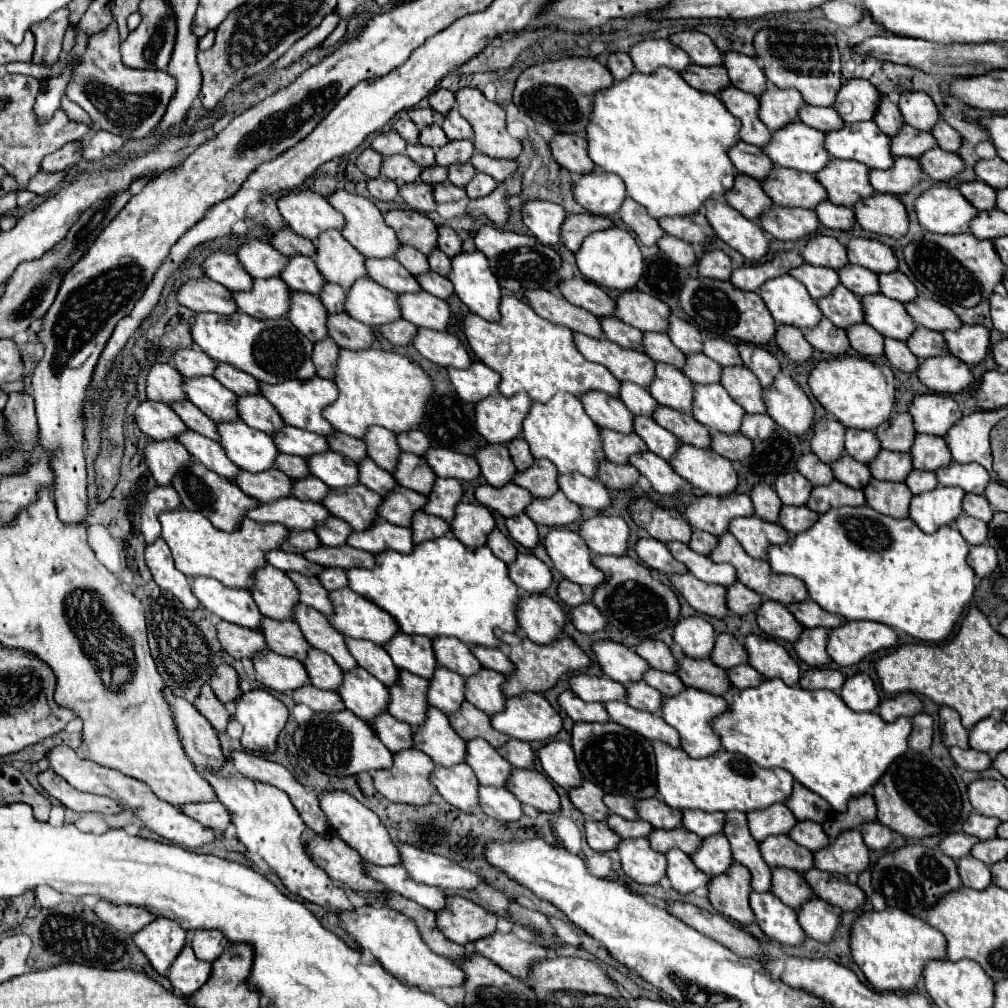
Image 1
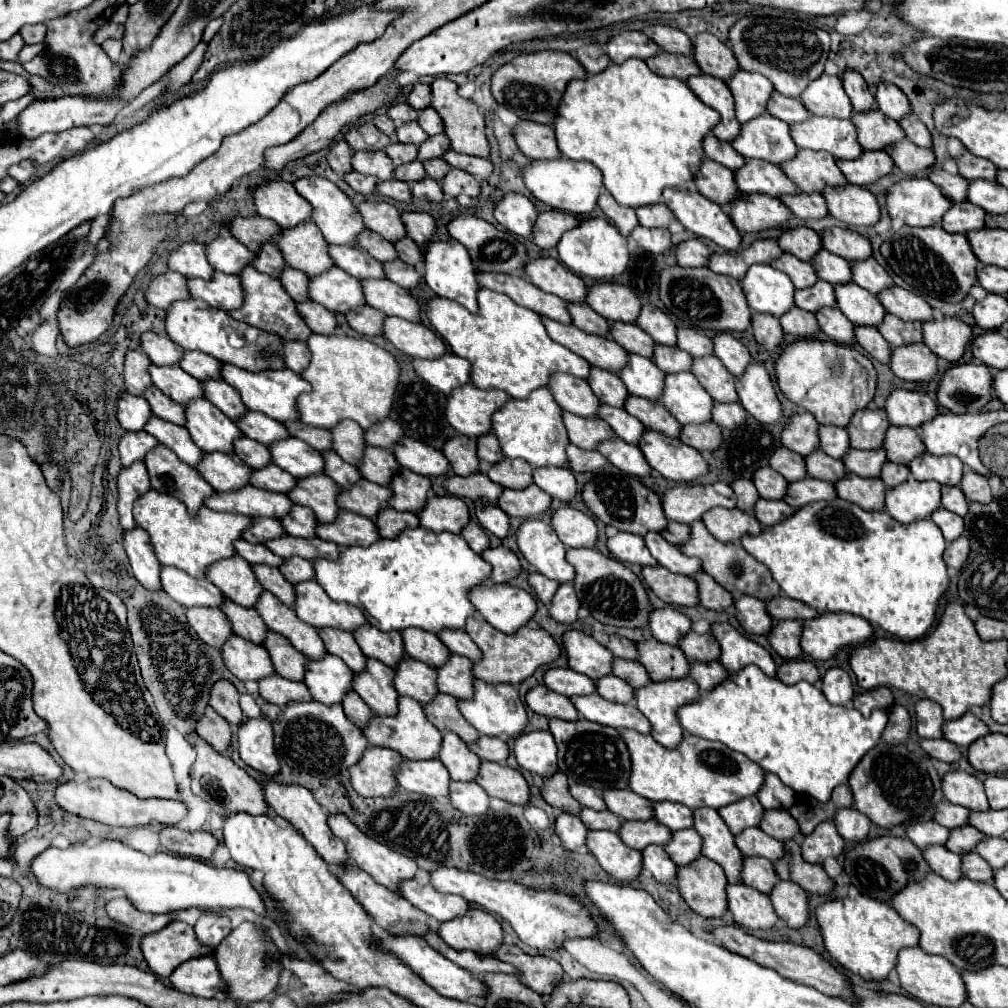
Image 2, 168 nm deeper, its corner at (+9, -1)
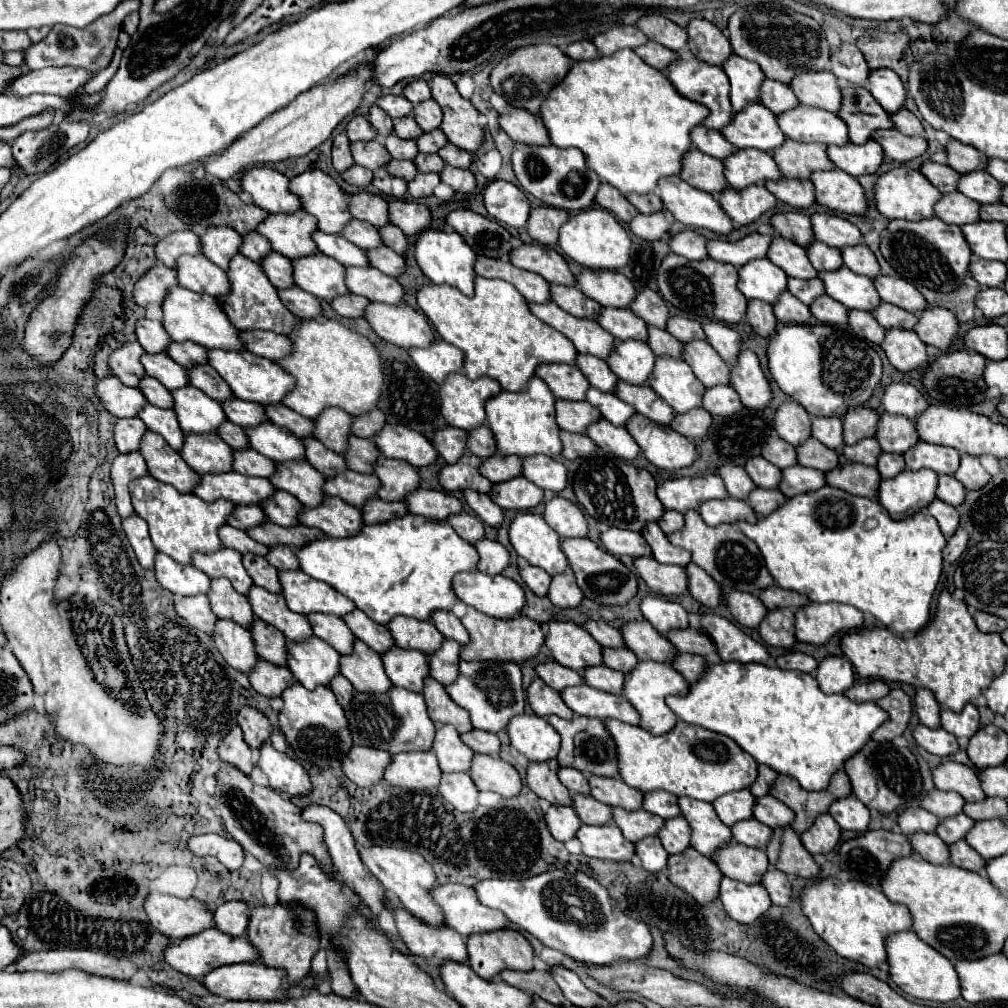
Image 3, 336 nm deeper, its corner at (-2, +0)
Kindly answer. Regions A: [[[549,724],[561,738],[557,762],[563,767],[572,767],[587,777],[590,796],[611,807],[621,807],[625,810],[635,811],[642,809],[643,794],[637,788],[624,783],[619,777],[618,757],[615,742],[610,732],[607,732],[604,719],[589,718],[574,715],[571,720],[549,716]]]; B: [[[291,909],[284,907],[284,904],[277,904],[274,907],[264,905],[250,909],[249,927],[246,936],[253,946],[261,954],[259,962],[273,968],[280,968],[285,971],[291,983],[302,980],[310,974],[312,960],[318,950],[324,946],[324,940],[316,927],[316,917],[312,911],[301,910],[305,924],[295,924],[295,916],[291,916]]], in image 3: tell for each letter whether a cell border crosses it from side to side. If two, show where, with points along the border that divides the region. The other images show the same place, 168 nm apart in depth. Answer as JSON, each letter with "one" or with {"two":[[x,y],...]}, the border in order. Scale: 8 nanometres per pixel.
{"A":{"two":[[587,777],[590,774],[616,775],[618,777]]},"B":"one"}

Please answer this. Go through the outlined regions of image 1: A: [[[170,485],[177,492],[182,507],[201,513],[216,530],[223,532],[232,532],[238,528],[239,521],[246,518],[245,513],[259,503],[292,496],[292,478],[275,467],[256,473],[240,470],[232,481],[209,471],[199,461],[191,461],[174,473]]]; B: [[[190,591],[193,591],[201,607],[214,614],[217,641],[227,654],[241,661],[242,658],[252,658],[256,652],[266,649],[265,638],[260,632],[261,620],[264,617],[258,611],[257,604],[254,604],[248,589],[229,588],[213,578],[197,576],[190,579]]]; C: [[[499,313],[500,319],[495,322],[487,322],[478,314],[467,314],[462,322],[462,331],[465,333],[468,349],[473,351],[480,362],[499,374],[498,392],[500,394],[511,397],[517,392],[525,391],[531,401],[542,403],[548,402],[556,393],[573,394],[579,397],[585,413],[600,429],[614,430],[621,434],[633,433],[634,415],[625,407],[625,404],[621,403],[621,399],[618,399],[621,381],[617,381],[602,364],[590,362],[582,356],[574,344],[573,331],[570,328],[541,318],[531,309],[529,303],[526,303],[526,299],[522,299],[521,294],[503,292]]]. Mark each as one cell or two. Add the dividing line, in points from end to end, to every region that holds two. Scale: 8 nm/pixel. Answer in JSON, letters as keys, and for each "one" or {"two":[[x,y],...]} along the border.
{"A":{"two":[[233,481],[247,495],[260,502]]},"B":{"two":[[216,619],[224,619],[259,631]]},"C":{"two":[[579,397],[589,389],[597,389],[617,399]]}}

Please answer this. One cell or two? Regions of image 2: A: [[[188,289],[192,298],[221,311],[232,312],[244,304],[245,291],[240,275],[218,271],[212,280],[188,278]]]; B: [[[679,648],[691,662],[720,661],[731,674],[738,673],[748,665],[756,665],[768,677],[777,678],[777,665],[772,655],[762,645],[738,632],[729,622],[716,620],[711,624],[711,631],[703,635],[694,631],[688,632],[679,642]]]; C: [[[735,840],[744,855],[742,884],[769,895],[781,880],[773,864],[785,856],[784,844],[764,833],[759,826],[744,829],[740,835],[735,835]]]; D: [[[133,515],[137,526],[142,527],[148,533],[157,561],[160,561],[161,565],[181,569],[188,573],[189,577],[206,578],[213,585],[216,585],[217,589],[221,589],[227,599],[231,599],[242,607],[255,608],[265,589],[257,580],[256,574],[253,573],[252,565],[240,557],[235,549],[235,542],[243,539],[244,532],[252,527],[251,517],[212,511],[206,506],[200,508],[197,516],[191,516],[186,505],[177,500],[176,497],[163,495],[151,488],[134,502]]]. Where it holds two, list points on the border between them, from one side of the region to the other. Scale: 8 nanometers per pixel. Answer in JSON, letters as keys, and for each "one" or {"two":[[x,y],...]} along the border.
{"A":"one","B":{"two":[[711,631],[720,647],[719,660]]},"C":{"two":[[744,856],[761,856],[773,863]]},"D":{"two":[[237,554],[214,562],[205,571],[205,577]]}}

